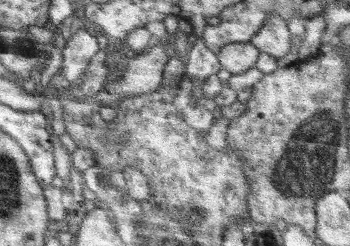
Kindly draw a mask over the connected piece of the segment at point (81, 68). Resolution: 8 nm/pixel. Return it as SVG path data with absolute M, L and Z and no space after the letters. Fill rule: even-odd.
M79 29L72 33L71 38L62 48L62 74L72 84L71 92L80 95L80 90L74 82L84 74L89 60L97 54L99 45L95 35L86 29Z

